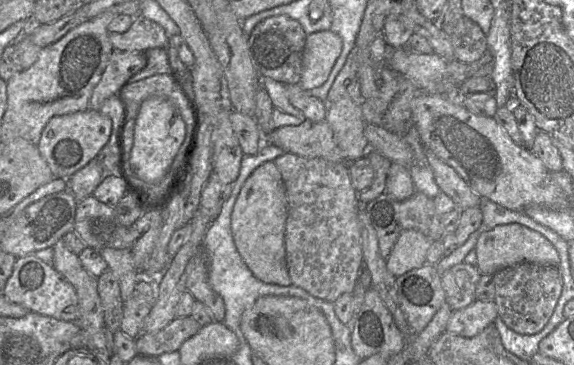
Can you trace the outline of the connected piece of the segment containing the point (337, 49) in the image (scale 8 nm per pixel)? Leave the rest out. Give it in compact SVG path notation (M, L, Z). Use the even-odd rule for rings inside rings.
M331 30L307 35L302 54L299 86L311 90L322 86L342 51L342 39Z

